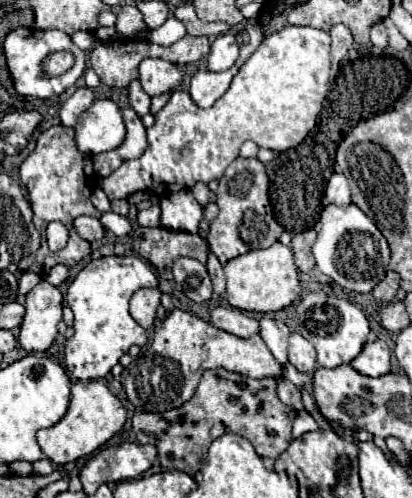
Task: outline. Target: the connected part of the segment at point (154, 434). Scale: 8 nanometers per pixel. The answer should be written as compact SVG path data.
M210 369L210 371L204 371L200 385L188 403L184 403L178 409L166 411L166 413L136 413L132 419L132 431L140 443L156 445L158 461L162 467L178 469L178 471L194 475L194 471L199 466L198 463L206 460L211 443L224 433L242 435L254 445L254 449L260 457L276 459L280 453L284 453L288 449L288 445L292 441L294 417L296 417L296 411L278 399L276 379L270 379L270 377L250 379L250 377L244 377L238 373L230 373L226 369Z

